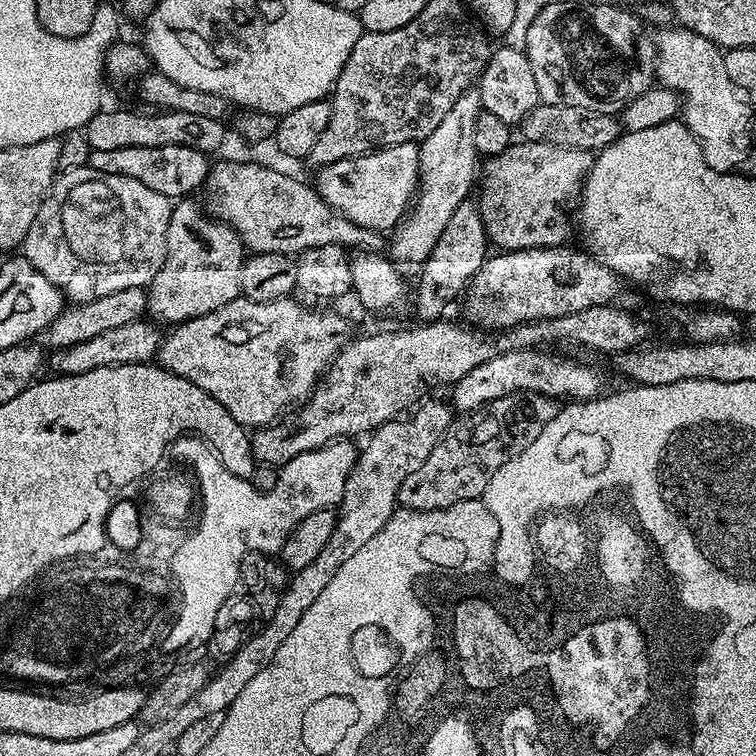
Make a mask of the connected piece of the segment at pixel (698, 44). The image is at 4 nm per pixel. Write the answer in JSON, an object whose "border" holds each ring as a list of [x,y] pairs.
{"border":[[[683,26],[665,27],[656,36],[656,48],[654,44],[654,55],[656,57],[655,79],[661,85],[677,92],[682,101],[682,122],[696,135],[697,140],[702,142],[704,149],[704,161],[715,172],[731,173],[748,156],[747,152],[752,148],[752,116],[754,109],[748,105],[744,93],[730,82],[730,74],[726,74],[726,62],[724,52],[702,34],[690,31]]]}

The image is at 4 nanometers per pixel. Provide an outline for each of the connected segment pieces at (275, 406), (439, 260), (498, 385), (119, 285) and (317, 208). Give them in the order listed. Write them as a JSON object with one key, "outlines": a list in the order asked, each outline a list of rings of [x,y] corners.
{"outlines":[[[[241,294],[234,302],[226,302],[226,306],[218,306],[218,310],[210,310],[210,314],[202,314],[198,318],[190,318],[186,322],[175,325],[169,331],[172,333],[169,336],[167,333],[161,339],[160,349],[156,352],[155,363],[159,364],[161,368],[170,370],[170,374],[178,374],[178,378],[186,378],[186,382],[194,382],[194,386],[198,386],[198,390],[206,390],[206,394],[210,394],[210,398],[214,398],[214,402],[222,402],[222,406],[226,406],[230,418],[234,418],[245,429],[263,430],[275,425],[293,406],[303,405],[307,401],[317,384],[320,383],[321,376],[328,371],[332,361],[336,359],[336,355],[344,349],[345,344],[349,343],[350,335],[348,336],[348,320],[346,317],[339,316],[336,312],[323,312],[320,309],[323,307],[320,306],[312,307],[316,308],[303,308],[296,301],[296,298],[271,300],[270,302],[254,302]]],[[[469,198],[461,202],[458,210],[450,214],[450,222],[446,222],[446,230],[434,242],[434,250],[423,261],[420,272],[420,285],[416,288],[416,320],[431,322],[441,319],[448,308],[448,303],[456,295],[463,293],[472,282],[472,276],[483,266],[490,255],[490,241],[486,234],[486,226],[480,213],[480,205]]],[[[527,348],[514,350],[510,354],[497,354],[490,362],[482,362],[482,366],[474,366],[466,378],[462,378],[451,389],[451,403],[461,413],[467,414],[477,408],[493,404],[498,398],[509,396],[515,392],[537,392],[567,399],[572,402],[597,399],[605,391],[604,376],[592,364],[583,364],[580,360],[571,360],[568,356],[555,356],[552,350]]],[[[87,166],[61,171],[40,202],[38,214],[24,239],[22,254],[38,274],[54,282],[69,301],[77,304],[127,290],[129,286],[147,289],[166,258],[166,226],[170,226],[172,206],[169,197],[150,190],[150,186],[142,186],[142,182],[134,182],[134,178],[122,178],[118,174],[103,176]]],[[[234,160],[215,161],[209,167],[204,194],[208,196],[209,213],[220,223],[231,225],[245,249],[254,254],[281,252],[283,256],[292,256],[314,246],[335,244],[343,244],[348,250],[381,247],[381,233],[350,222],[350,218],[331,208],[311,183],[306,184],[268,166]]]]}

